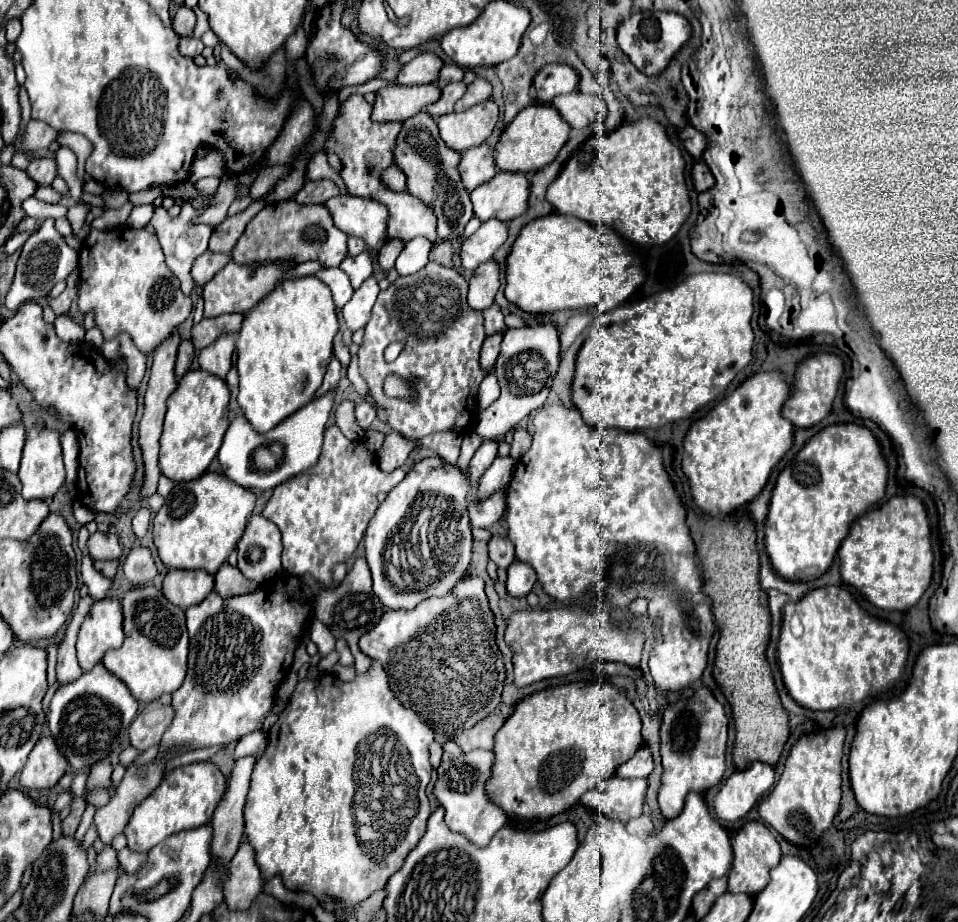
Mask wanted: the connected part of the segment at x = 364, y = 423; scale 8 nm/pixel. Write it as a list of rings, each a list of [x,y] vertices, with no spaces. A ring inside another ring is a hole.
[[[362,402],[360,406],[356,406],[356,422],[362,430],[368,430],[374,418],[376,418],[376,410],[370,402]]]

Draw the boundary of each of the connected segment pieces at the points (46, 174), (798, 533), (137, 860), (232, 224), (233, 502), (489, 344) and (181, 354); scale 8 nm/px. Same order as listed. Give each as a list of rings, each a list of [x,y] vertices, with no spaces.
[[[54,158],[32,160],[26,174],[30,180],[36,182],[36,186],[50,186],[52,180],[56,178],[56,162]]]
[[[832,424],[816,432],[804,448],[796,454],[790,466],[786,466],[772,490],[768,516],[766,516],[766,552],[772,566],[786,580],[807,582],[818,578],[830,568],[840,542],[846,538],[850,524],[868,512],[886,490],[886,460],[880,454],[880,446],[874,434],[860,424]]]
[[[128,846],[118,852],[118,862],[126,872],[136,872],[144,864],[144,860],[146,860],[146,854],[132,852]]]
[[[256,200],[252,202],[244,212],[228,216],[222,224],[218,224],[212,232],[210,238],[210,250],[212,252],[222,252],[222,254],[230,254],[232,248],[236,246],[238,238],[242,236],[246,224],[260,212],[260,208],[264,208],[264,200]]]
[[[206,472],[198,480],[192,482],[180,482],[172,488],[168,494],[164,506],[154,518],[154,544],[158,548],[158,556],[168,568],[180,568],[180,570],[206,570],[208,574],[216,574],[218,568],[228,560],[230,552],[240,542],[244,528],[248,524],[248,518],[254,510],[256,496],[248,488],[238,486],[236,482],[228,480],[226,476]]]
[[[502,334],[498,336],[488,336],[484,340],[484,346],[482,346],[482,356],[480,356],[480,366],[484,368],[484,372],[490,372],[496,364],[496,358],[500,354],[500,342],[502,342]]]
[[[182,340],[178,346],[178,358],[176,358],[176,380],[180,380],[184,376],[184,372],[188,372],[194,356],[196,356],[196,350],[194,350],[192,342]]]

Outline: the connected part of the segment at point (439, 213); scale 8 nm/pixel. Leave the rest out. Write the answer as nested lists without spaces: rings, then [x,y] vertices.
[[[418,112],[416,116],[402,122],[402,130],[394,146],[394,164],[406,174],[408,192],[434,208],[434,214],[438,218],[438,236],[442,240],[460,236],[468,220],[474,216],[470,194],[458,174],[458,162],[460,154],[442,142],[442,138],[438,136],[436,120],[432,116],[428,116],[426,112]]]

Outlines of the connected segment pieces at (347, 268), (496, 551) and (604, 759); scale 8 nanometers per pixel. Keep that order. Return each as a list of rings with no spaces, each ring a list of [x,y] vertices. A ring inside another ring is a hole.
[[[362,252],[362,254],[358,254],[358,256],[348,256],[348,258],[344,258],[342,260],[342,264],[340,264],[340,268],[348,274],[348,278],[350,278],[350,282],[352,282],[352,286],[354,288],[360,288],[362,286],[362,282],[372,274],[372,258],[368,256],[368,252]]]
[[[494,534],[488,540],[488,552],[490,552],[490,558],[496,562],[498,568],[508,568],[512,564],[512,560],[516,558],[514,556],[514,544],[508,538],[502,538],[498,534]]]
[[[594,678],[538,690],[522,698],[504,728],[494,736],[492,776],[486,782],[488,798],[498,804],[508,816],[520,818],[552,818],[578,802],[578,798],[604,784],[616,766],[628,760],[640,746],[642,722],[634,704],[610,682]]]

